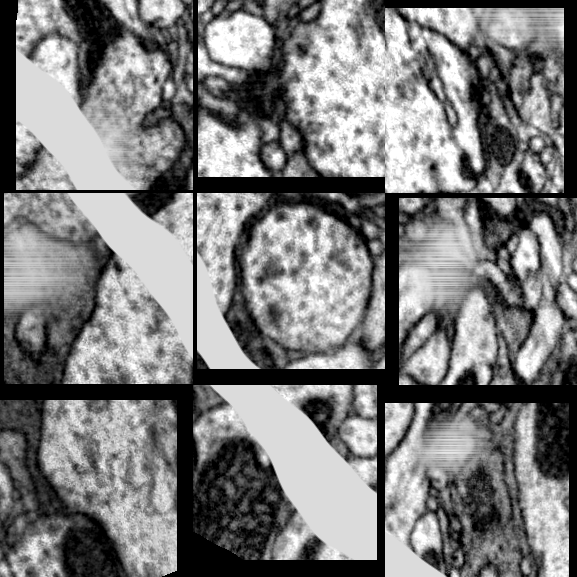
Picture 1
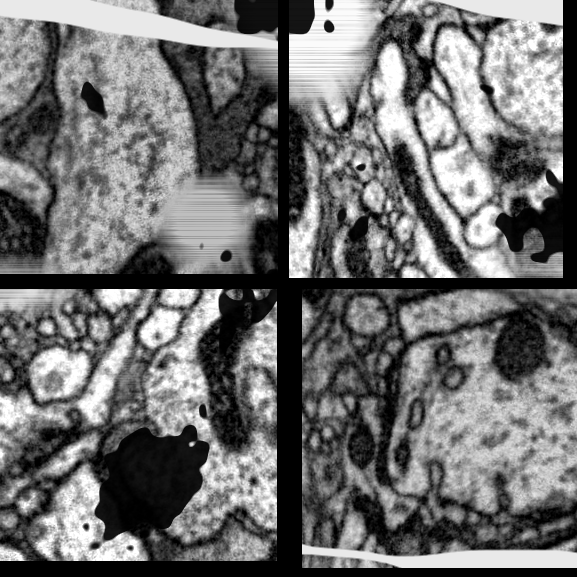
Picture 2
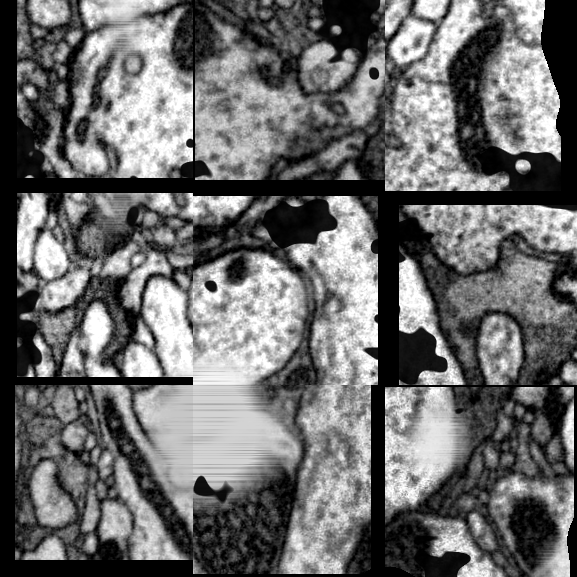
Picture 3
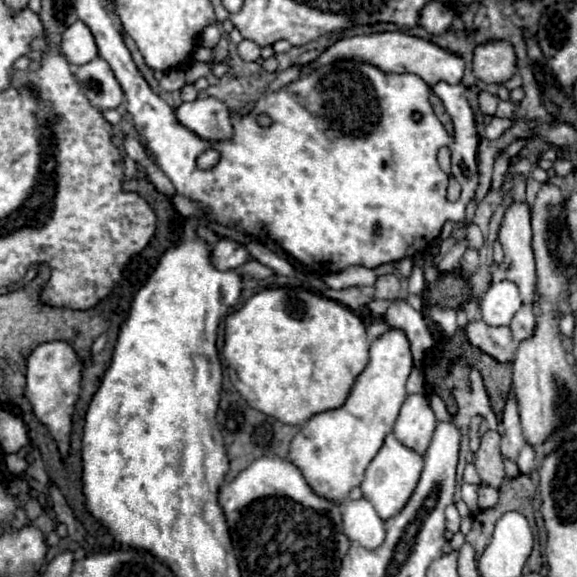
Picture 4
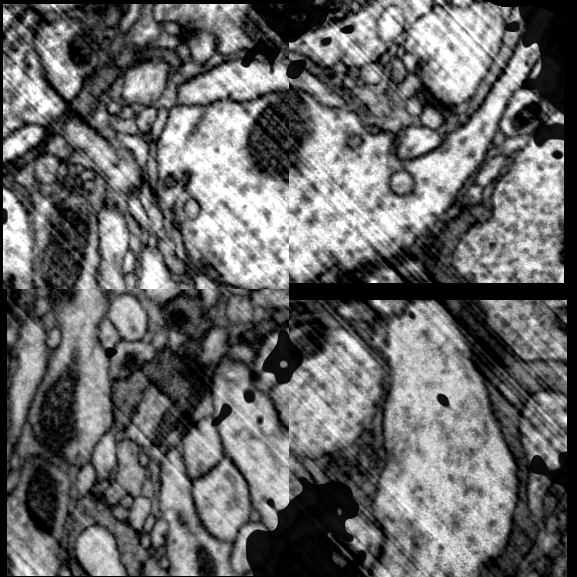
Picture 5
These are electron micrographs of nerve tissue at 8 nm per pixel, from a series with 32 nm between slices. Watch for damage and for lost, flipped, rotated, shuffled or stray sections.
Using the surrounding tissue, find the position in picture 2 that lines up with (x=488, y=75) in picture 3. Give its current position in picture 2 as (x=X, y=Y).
(x=241, y=352)

